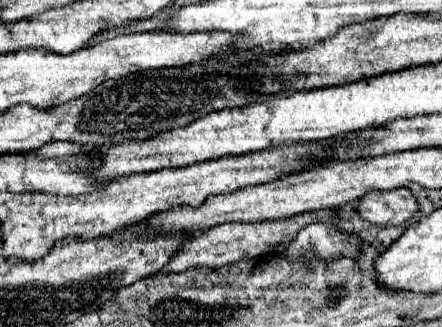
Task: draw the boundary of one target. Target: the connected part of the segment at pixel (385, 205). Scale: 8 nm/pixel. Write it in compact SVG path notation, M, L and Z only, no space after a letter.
M407 187L379 191L371 189L357 199L357 213L375 225L401 225L417 211L417 201Z

